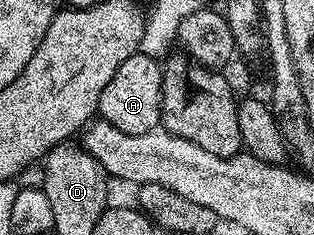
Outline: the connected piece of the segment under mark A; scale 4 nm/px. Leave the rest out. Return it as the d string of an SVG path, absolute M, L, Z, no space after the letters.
M134 53L125 59L99 95L98 116L109 122L117 131L129 135L150 133L160 124L161 91L164 66L156 58L144 53Z

